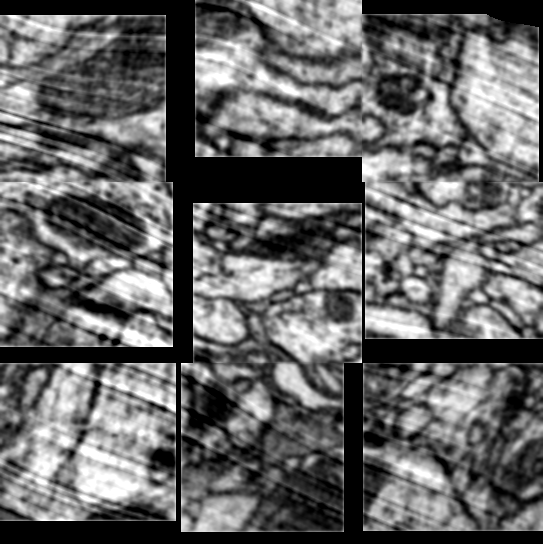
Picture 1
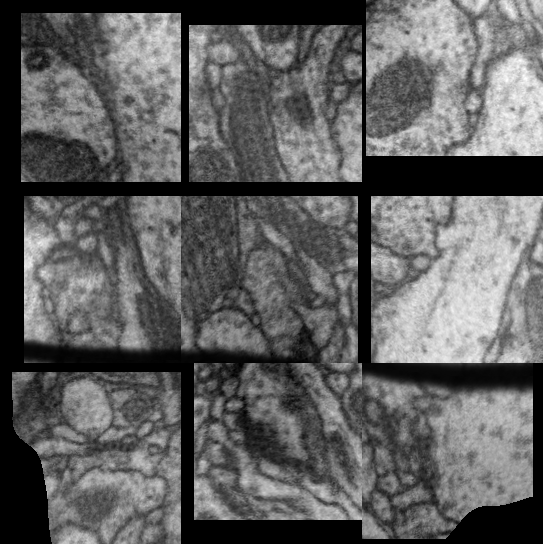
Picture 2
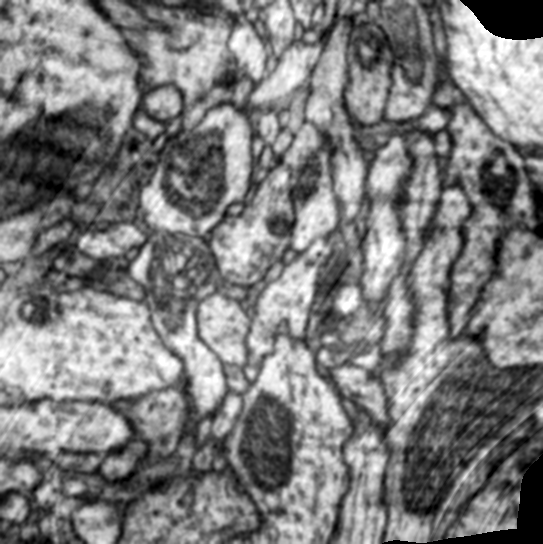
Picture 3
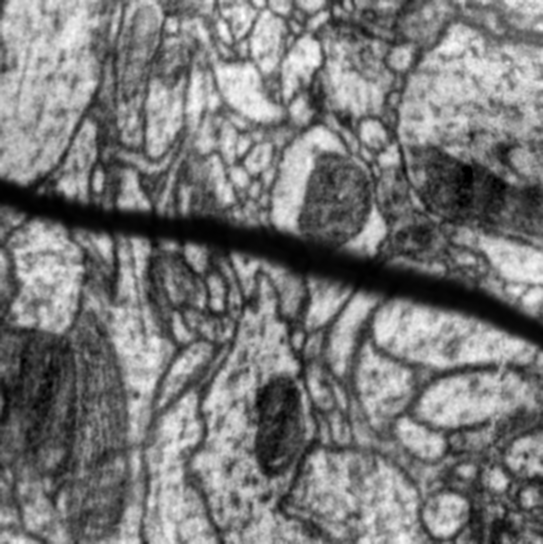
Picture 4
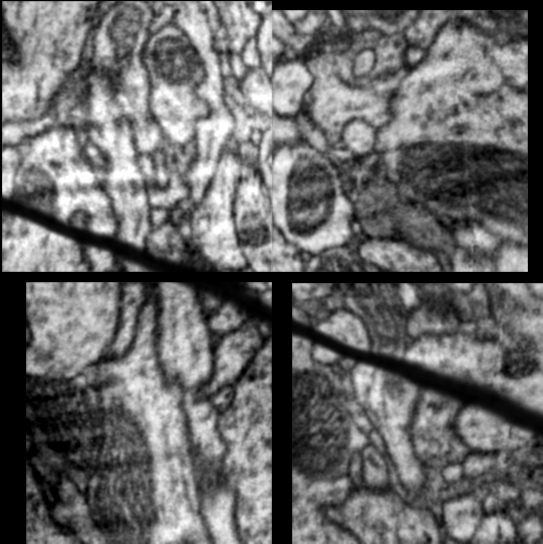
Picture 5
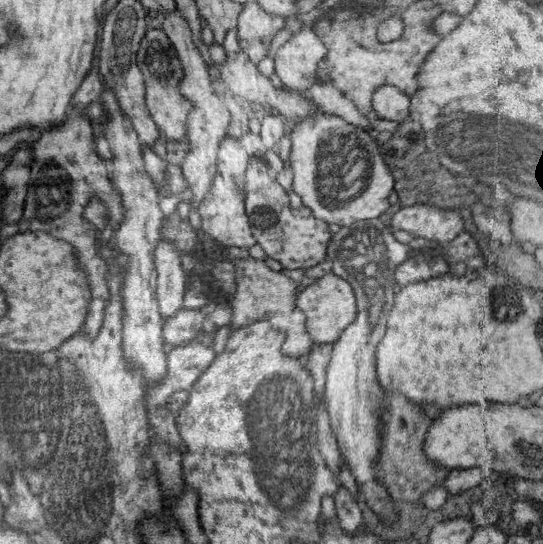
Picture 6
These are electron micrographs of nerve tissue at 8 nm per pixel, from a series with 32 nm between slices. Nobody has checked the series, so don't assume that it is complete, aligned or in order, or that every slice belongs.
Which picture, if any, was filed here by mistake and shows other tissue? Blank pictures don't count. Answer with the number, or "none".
2

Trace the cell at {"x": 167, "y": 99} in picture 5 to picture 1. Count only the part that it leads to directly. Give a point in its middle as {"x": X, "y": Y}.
{"x": 484, "y": 187}

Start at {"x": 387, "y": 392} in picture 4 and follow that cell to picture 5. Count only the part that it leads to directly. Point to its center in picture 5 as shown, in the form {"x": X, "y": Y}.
{"x": 431, "y": 431}

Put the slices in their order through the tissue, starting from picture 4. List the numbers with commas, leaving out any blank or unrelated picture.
4, 3, 1, 6, 5

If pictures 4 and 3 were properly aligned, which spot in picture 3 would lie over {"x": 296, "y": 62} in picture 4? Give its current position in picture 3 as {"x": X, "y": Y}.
{"x": 254, "y": 44}

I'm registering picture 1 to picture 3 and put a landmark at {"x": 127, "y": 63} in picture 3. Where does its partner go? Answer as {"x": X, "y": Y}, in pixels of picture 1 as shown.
{"x": 428, "y": 457}

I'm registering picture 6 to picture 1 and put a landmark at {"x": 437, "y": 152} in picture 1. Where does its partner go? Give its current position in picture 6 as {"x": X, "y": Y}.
{"x": 100, "y": 127}

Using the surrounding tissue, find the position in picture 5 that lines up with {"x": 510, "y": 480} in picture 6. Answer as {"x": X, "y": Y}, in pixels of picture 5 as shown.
{"x": 525, "y": 464}

